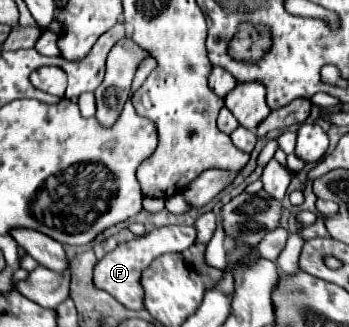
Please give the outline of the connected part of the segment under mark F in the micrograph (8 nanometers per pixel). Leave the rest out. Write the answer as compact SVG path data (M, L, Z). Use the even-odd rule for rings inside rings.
M168 225L168 227L158 227L142 237L136 237L128 243L118 245L114 251L106 253L96 265L94 265L94 285L108 292L126 309L130 311L140 311L144 309L144 291L140 285L140 275L142 269L146 269L152 259L156 259L162 253L168 251L184 251L196 241L196 227L182 227L182 225Z

